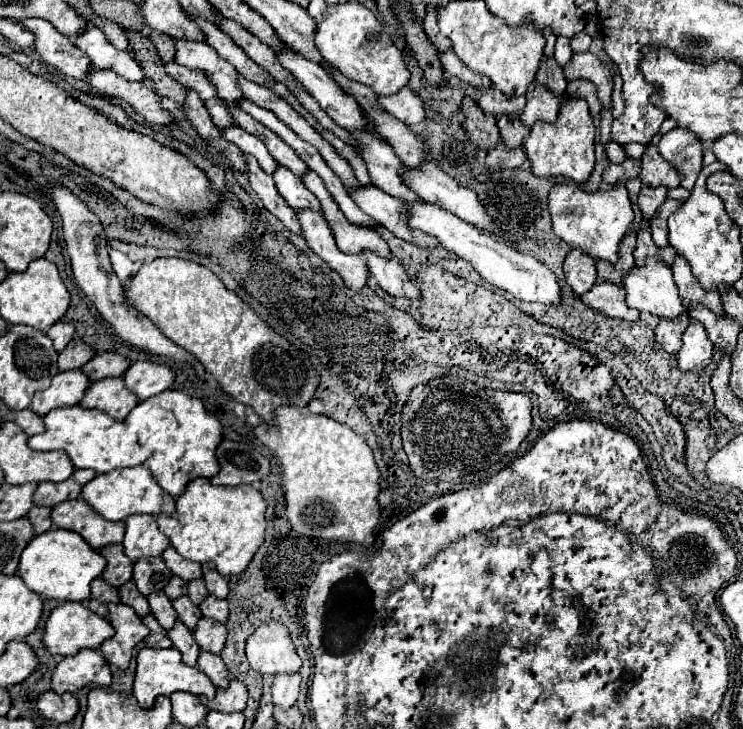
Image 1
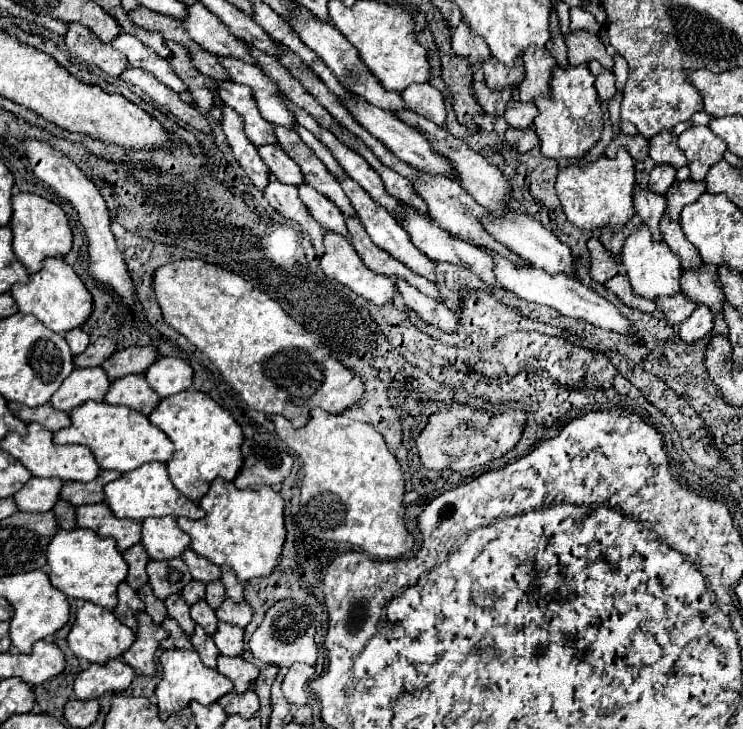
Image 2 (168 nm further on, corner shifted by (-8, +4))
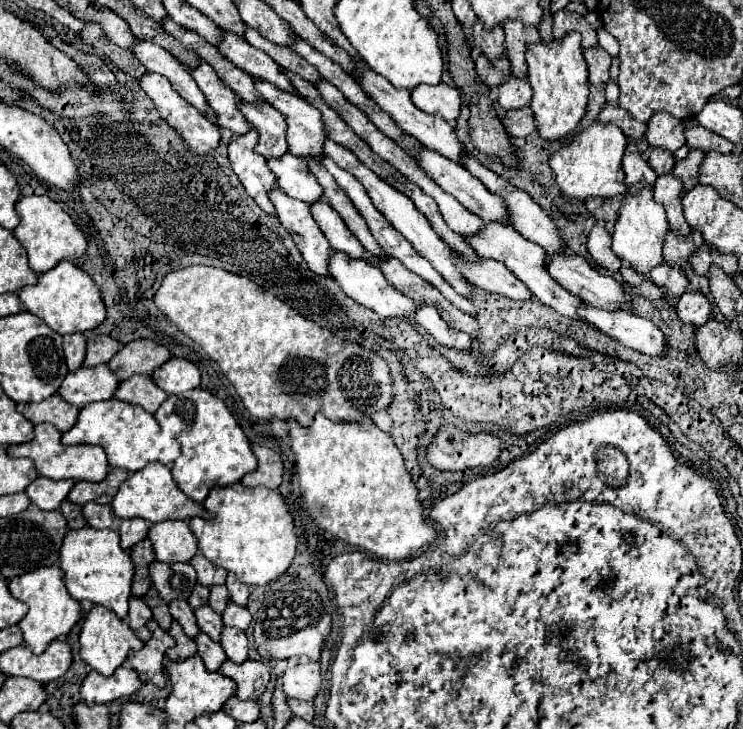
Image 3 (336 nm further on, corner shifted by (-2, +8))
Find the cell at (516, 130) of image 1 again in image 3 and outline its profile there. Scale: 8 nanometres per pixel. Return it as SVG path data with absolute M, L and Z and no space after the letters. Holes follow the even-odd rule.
M509 76L499 88L497 102L505 110L517 110L517 108L529 106L529 100L531 100L531 84L527 78Z

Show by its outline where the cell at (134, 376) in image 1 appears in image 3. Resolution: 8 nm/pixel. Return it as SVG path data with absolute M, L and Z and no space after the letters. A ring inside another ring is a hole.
M171 358L165 366L157 368L157 372L153 372L151 378L167 394L181 394L199 388L201 384L199 368L183 358Z

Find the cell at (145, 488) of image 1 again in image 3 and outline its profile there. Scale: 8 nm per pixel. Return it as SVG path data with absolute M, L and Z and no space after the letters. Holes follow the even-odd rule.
M147 464L141 472L131 474L129 480L121 484L111 506L119 518L143 518L151 524L165 520L188 520L193 517L211 518L211 512L207 512L203 504L193 502L177 488L171 476L171 468L163 464Z

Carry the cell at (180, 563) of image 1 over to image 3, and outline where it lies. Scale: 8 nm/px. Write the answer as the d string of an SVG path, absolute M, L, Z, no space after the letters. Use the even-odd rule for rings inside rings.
M197 554L191 560L193 568L197 570L197 582L203 586L215 586L215 584L225 584L227 572L219 566L215 566L213 562L209 562L203 554Z

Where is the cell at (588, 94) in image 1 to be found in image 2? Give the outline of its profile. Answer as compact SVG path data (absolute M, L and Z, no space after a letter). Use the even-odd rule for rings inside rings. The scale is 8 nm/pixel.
M589 62L589 70L591 70L591 74L595 74L595 78L597 78L597 80L595 80L595 88L597 88L599 98L601 98L603 102L609 102L609 100L615 96L615 92L617 92L613 72L607 70L607 68L603 68L599 62Z

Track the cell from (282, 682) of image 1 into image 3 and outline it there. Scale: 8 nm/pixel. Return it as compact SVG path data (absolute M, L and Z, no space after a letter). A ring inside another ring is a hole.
M293 656L287 660L283 674L283 690L289 698L311 702L321 690L321 666L307 656Z

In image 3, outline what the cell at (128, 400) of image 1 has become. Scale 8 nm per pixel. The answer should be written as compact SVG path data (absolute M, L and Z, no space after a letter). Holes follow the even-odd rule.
M133 376L133 380L125 380L119 384L115 398L129 404L137 404L147 412L155 414L157 408L165 402L167 392L163 392L149 376Z

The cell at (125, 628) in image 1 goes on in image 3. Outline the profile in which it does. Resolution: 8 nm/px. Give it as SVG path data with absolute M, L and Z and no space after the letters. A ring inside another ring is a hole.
M155 620L149 622L149 630L153 632L153 640L145 642L145 646L139 652L131 652L127 658L127 664L143 678L151 680L155 686L165 688L167 678L165 678L165 652L175 646L175 640L159 628Z

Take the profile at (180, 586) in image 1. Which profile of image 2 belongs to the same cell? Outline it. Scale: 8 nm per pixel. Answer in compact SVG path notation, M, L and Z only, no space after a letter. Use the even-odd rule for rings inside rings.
M191 580L183 590L181 590L181 598L191 606L195 604L197 600L203 600L205 596L205 584L203 582L197 582L197 580Z

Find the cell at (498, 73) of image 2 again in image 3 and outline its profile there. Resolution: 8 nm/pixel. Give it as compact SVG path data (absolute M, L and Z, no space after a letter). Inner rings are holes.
M477 18L473 26L473 40L475 46L485 52L485 56L489 56L489 60L495 60L497 56L505 54L505 34L501 26L493 26L491 30L487 30L485 24Z

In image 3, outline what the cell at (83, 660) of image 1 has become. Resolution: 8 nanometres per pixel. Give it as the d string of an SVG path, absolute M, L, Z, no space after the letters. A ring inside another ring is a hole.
M129 666L117 668L113 676L101 676L99 672L91 672L83 686L81 686L81 698L85 704L109 704L119 698L129 698L141 688L141 678L137 672L133 672Z

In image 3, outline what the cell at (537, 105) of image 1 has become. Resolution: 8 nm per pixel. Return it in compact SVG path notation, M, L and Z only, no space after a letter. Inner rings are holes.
M505 20L505 48L507 58L511 62L511 74L513 76L525 76L527 74L527 62L525 62L525 48L531 42L539 42L539 32L535 26L527 26L521 20Z

